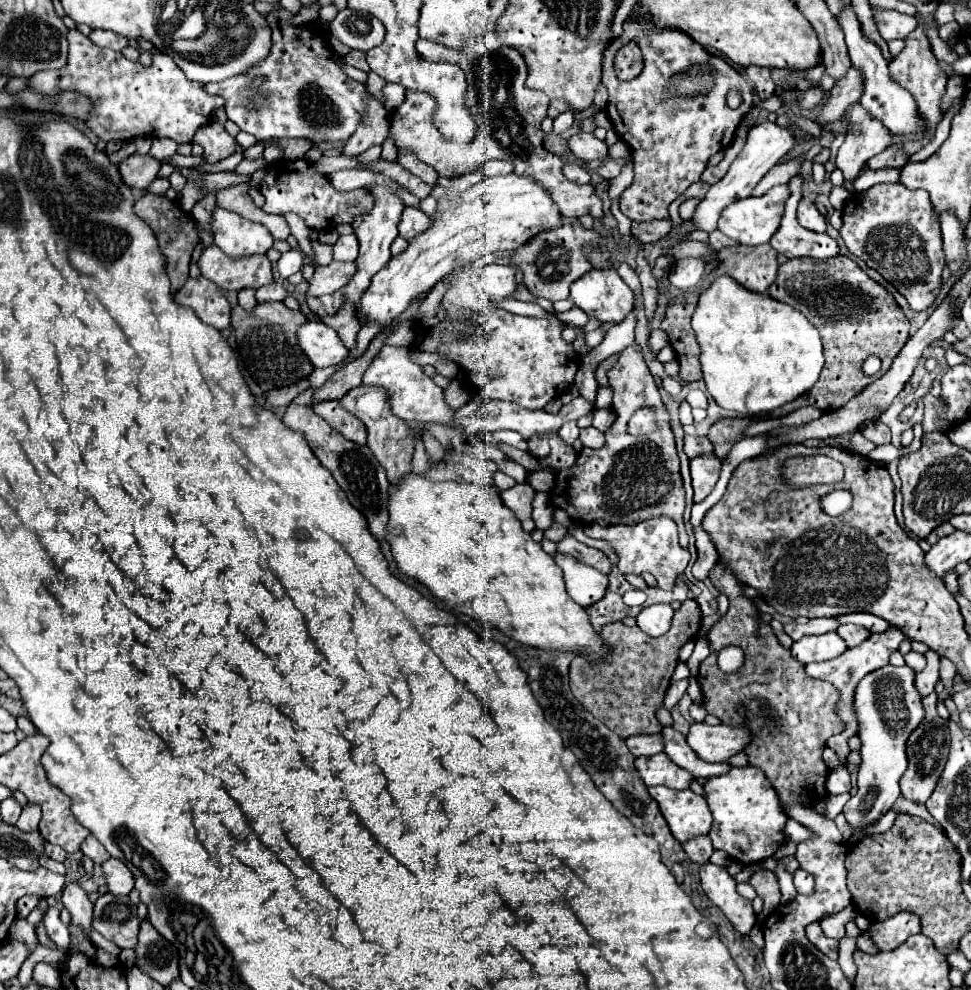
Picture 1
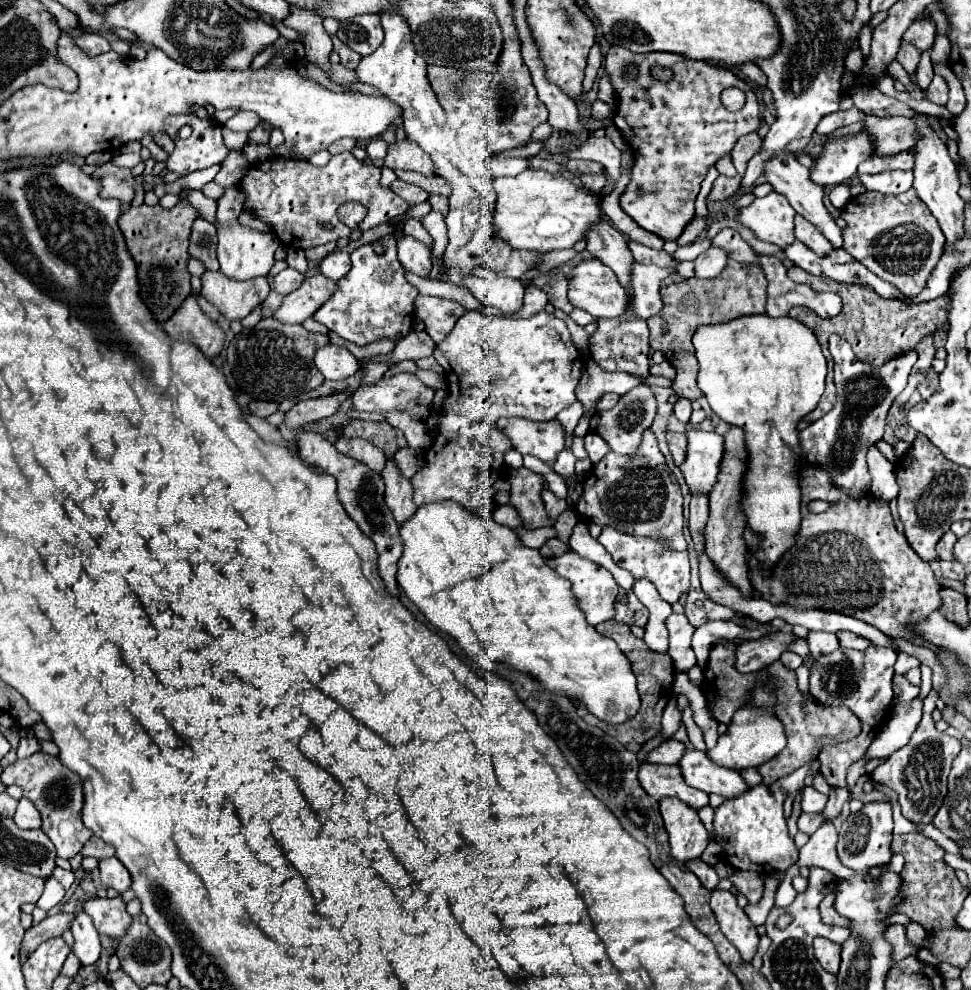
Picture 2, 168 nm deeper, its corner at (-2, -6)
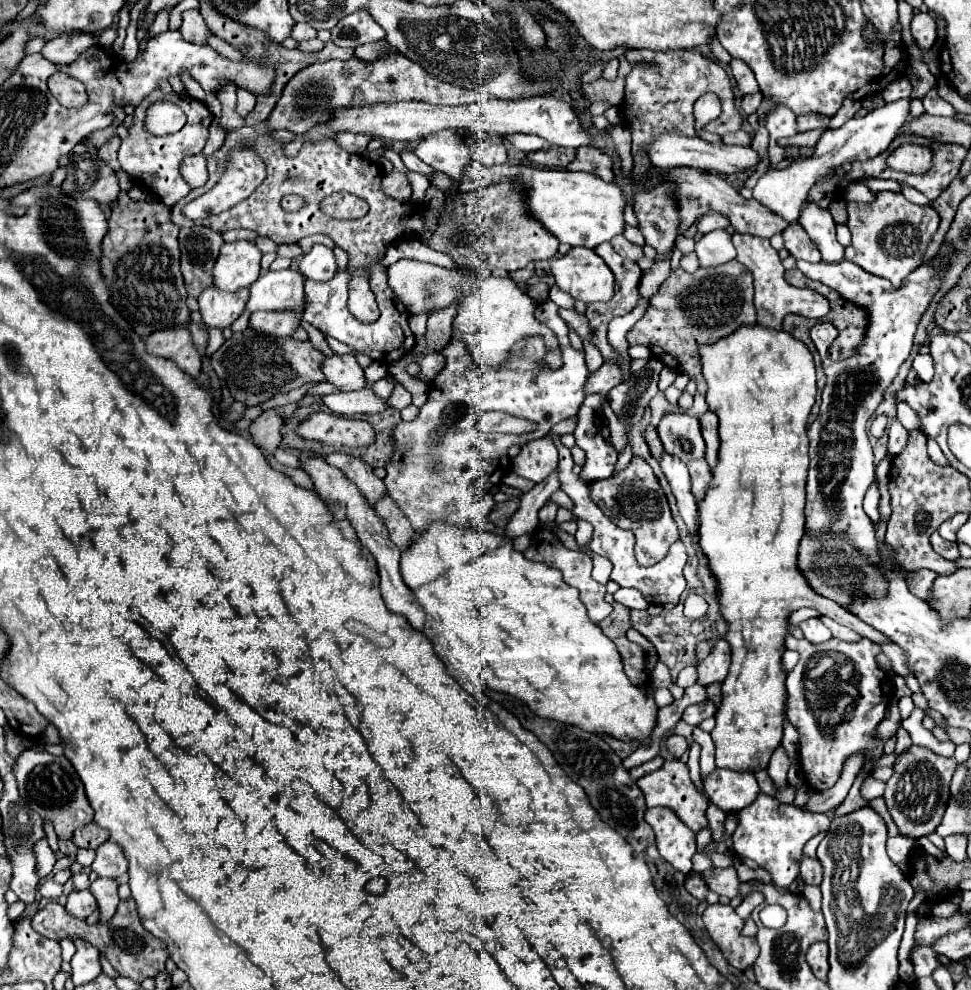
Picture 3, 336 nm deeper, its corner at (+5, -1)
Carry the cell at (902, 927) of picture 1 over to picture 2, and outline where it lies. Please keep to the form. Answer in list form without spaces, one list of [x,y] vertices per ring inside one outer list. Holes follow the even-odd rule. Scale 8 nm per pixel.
[[[910,922],[910,924],[906,924],[906,936],[908,936],[908,940],[912,940],[912,944],[920,944],[920,940],[924,940],[924,936],[926,936],[926,930],[920,924]]]

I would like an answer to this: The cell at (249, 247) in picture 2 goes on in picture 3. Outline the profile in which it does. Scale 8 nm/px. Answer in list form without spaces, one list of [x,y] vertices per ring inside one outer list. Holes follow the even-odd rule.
[[[233,241],[221,247],[219,259],[215,263],[215,287],[225,291],[237,291],[249,287],[261,275],[261,251],[253,241]]]

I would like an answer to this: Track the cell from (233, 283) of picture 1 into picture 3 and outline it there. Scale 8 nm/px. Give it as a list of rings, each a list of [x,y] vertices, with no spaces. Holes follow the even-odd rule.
[[[209,287],[199,295],[199,311],[203,323],[211,329],[229,327],[241,313],[245,311],[245,303],[249,299],[247,289],[239,289],[237,293],[227,293],[217,287]]]

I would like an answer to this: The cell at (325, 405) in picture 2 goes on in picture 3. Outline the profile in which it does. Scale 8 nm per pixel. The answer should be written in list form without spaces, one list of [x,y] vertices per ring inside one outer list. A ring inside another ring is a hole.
[[[267,409],[247,427],[247,433],[253,437],[253,443],[265,453],[265,457],[273,455],[273,451],[281,443],[281,433],[279,433],[283,425],[281,419],[283,415],[279,415],[273,409]]]

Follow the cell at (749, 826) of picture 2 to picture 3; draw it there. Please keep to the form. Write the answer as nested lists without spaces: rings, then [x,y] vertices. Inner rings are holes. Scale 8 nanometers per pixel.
[[[763,793],[755,799],[753,805],[741,809],[737,815],[739,815],[739,827],[733,833],[735,853],[757,861],[763,869],[771,873],[773,881],[781,887],[789,887],[797,879],[805,843],[817,833],[827,831],[831,823],[827,815],[809,817],[799,807],[779,803],[773,797],[763,795]]]

